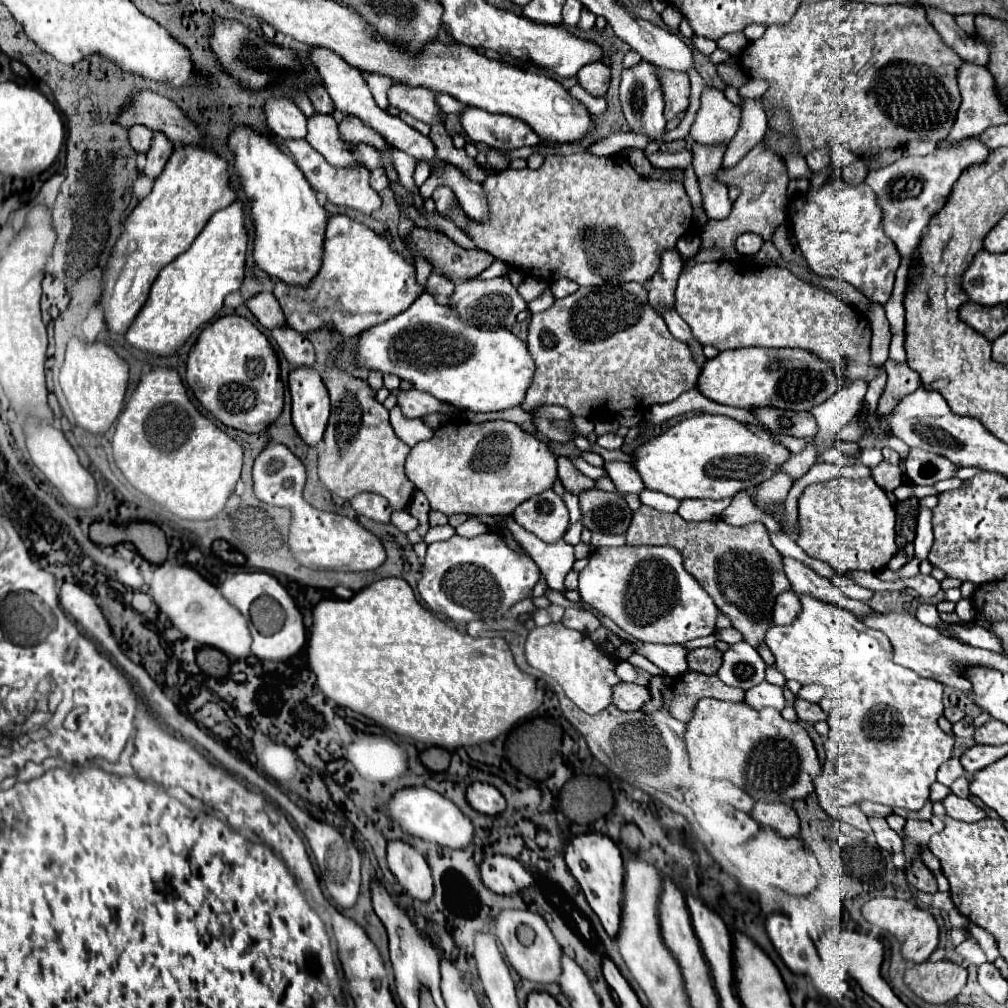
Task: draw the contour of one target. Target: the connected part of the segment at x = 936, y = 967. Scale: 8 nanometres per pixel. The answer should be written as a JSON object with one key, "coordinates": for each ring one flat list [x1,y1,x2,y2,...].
{"coordinates":[[924,961,906,969,904,983,926,1003,944,1005,952,1001,966,985,966,969,952,961]]}

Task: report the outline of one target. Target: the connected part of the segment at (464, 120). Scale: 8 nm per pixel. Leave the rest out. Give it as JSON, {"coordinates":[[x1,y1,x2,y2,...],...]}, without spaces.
{"coordinates":[[466,107,460,115,460,123,472,141,486,143,502,151,542,143,542,139,524,121,510,115,496,115,476,107]]}

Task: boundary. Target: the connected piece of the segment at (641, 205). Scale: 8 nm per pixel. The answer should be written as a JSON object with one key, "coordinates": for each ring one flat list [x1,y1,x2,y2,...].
{"coordinates":[[578,151,578,153,572,153,572,155,548,155,544,159,544,165,536,171,532,169,520,169,520,171,514,171,514,169,506,169,506,171,500,171,498,175,492,175,486,179,484,183,484,193,486,193,486,199,490,203,490,221,486,223,476,223,476,221,470,221,468,219,468,237,478,245,478,249,494,255,496,259,504,261,506,265,510,267,518,267,520,271,524,271,526,275,534,275,534,277,542,277,544,281,558,281,562,277,570,279,570,281,576,281,578,285,604,285,604,283,626,283,626,281,636,281,636,283,646,283,660,267,660,253,666,251,666,249,674,249,676,247,676,241,690,229,692,225,692,205,690,205,690,199,686,197,686,191,682,187,682,183,668,183,668,181,648,181,644,177,640,177,632,167,630,163,620,157,620,155,614,155,614,157,596,157,596,155,590,155,586,151]]}

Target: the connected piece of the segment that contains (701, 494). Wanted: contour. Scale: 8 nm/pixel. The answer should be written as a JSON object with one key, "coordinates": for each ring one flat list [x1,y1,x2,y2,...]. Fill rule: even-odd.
{"coordinates":[[694,415,690,419,684,419,676,423,674,427,666,429,664,433,652,437,650,441,638,445,634,449,636,457,636,471,644,481,646,489,662,491,666,495,672,495,676,499,724,499,732,497,738,491,744,491,748,487,756,487,770,479,774,471,780,469,780,465,790,457,790,451,776,443,764,429,754,425,738,423,726,415]]}

